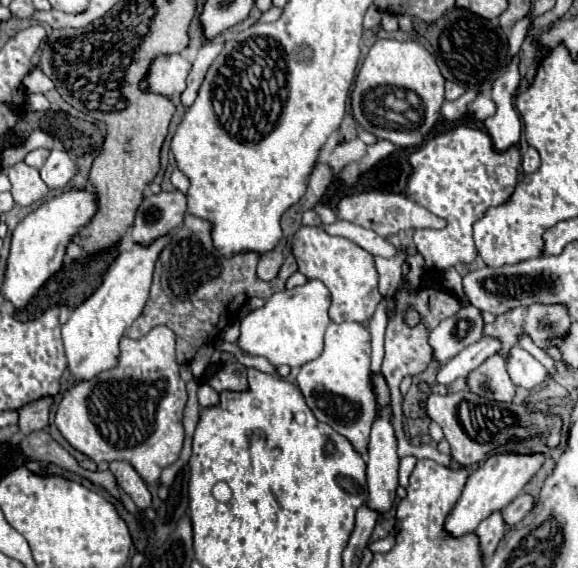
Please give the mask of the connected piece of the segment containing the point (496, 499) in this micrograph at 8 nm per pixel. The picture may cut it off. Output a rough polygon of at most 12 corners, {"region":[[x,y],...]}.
{"region":[[542,453],[488,455],[470,473],[446,519],[472,533],[516,499],[542,467]]}

